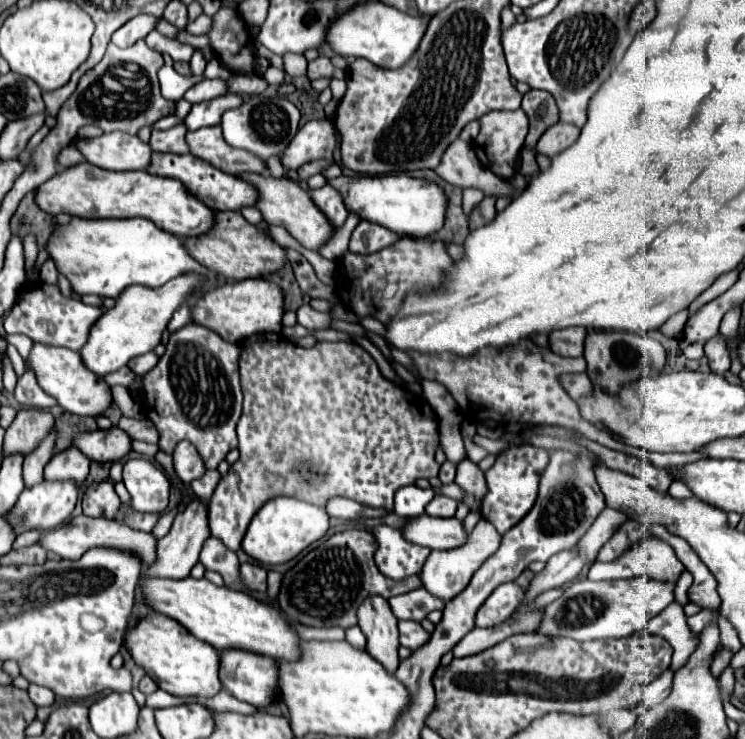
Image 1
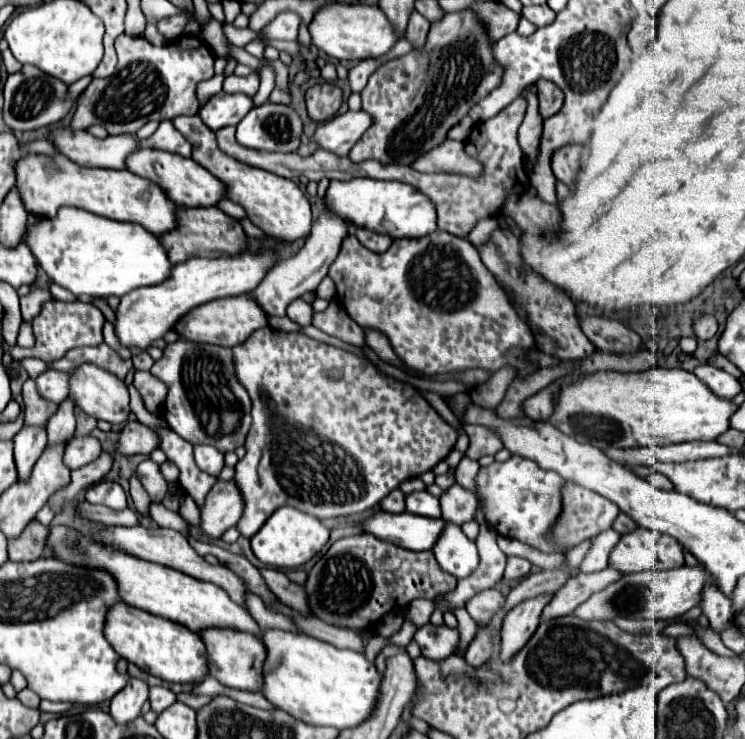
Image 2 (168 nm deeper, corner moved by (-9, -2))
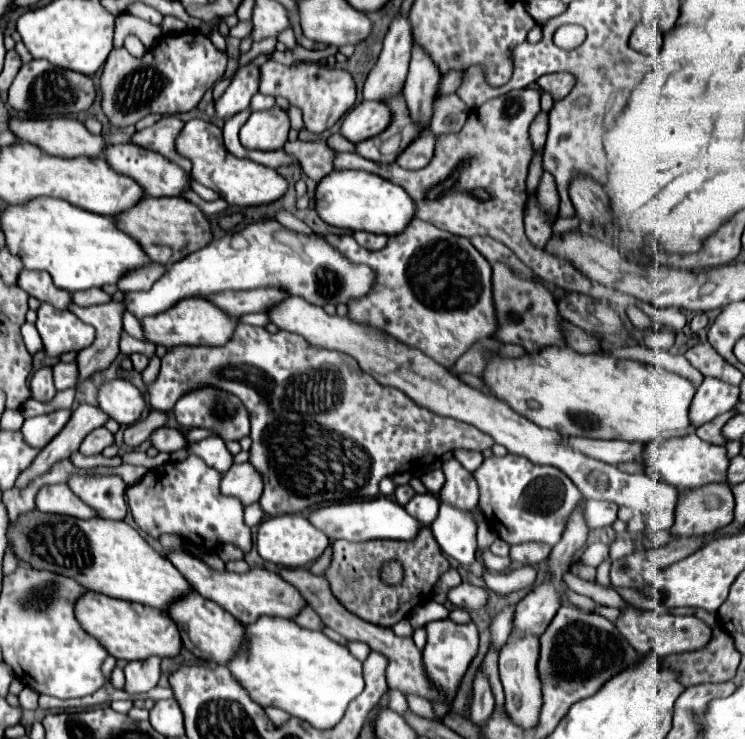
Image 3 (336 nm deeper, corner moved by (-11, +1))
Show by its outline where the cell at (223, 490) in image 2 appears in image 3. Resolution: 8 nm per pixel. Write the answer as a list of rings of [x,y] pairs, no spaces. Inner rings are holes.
[[[234,464],[224,476],[222,476],[222,490],[228,496],[240,498],[244,504],[252,504],[262,496],[262,476],[260,472],[250,464]]]

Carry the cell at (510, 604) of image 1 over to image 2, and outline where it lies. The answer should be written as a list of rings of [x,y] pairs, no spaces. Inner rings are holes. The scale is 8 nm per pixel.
[[[486,589],[478,593],[474,599],[470,599],[470,603],[466,603],[466,611],[480,627],[486,627],[494,619],[494,615],[502,611],[504,603],[506,603],[506,597],[500,591]]]

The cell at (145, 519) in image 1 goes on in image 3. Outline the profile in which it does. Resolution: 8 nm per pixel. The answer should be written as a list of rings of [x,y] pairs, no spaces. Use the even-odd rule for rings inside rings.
[[[52,484],[52,486],[40,488],[36,494],[36,508],[40,512],[66,514],[66,516],[76,516],[82,520],[96,516],[96,512],[88,508],[66,484]]]

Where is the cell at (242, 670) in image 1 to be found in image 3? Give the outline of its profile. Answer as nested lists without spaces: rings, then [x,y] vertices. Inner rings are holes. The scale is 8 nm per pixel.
[[[188,592],[180,600],[172,602],[168,606],[168,616],[176,622],[180,630],[180,640],[186,650],[190,650],[196,658],[204,662],[216,662],[226,664],[232,658],[232,652],[242,642],[242,624],[236,622],[224,608],[220,608],[216,602],[202,598],[198,592]]]

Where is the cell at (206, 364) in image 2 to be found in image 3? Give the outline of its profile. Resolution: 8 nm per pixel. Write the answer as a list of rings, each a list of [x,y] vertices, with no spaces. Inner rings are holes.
[[[200,388],[200,390],[184,394],[176,402],[172,412],[181,427],[214,430],[224,440],[240,440],[242,436],[250,434],[250,418],[248,418],[244,404],[240,404],[240,400],[236,400],[236,396],[232,396],[228,392],[220,392],[216,388]]]

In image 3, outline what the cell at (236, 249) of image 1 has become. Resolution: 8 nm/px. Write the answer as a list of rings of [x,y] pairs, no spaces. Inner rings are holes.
[[[144,196],[140,200],[140,204],[128,208],[126,212],[116,214],[116,218],[112,218],[116,222],[116,226],[126,232],[130,238],[134,238],[140,248],[158,264],[164,266],[172,266],[178,260],[182,260],[184,256],[204,248],[210,240],[210,224],[206,220],[206,216],[200,212],[198,206],[194,206],[192,202],[184,200],[184,198],[150,198]]]

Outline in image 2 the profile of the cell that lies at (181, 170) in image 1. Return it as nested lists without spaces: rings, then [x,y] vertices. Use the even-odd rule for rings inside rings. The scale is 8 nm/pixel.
[[[138,149],[134,151],[134,155],[130,155],[126,169],[158,183],[166,191],[166,195],[178,203],[178,207],[188,207],[188,209],[190,207],[214,207],[222,199],[228,197],[228,187],[218,177],[214,177],[208,169],[204,169],[194,159],[186,159],[174,153],[166,153],[158,149]]]

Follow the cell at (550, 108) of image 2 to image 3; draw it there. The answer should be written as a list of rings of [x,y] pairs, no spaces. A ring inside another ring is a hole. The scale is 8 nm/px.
[[[546,74],[538,80],[540,90],[548,92],[554,100],[562,100],[576,84],[576,76],[572,74]]]

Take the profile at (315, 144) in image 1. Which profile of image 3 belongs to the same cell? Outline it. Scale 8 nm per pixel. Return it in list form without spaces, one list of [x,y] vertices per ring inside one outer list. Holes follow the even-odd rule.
[[[368,102],[354,106],[340,128],[340,134],[346,136],[350,142],[358,144],[360,140],[368,140],[376,134],[382,134],[392,122],[392,112],[384,102]]]

